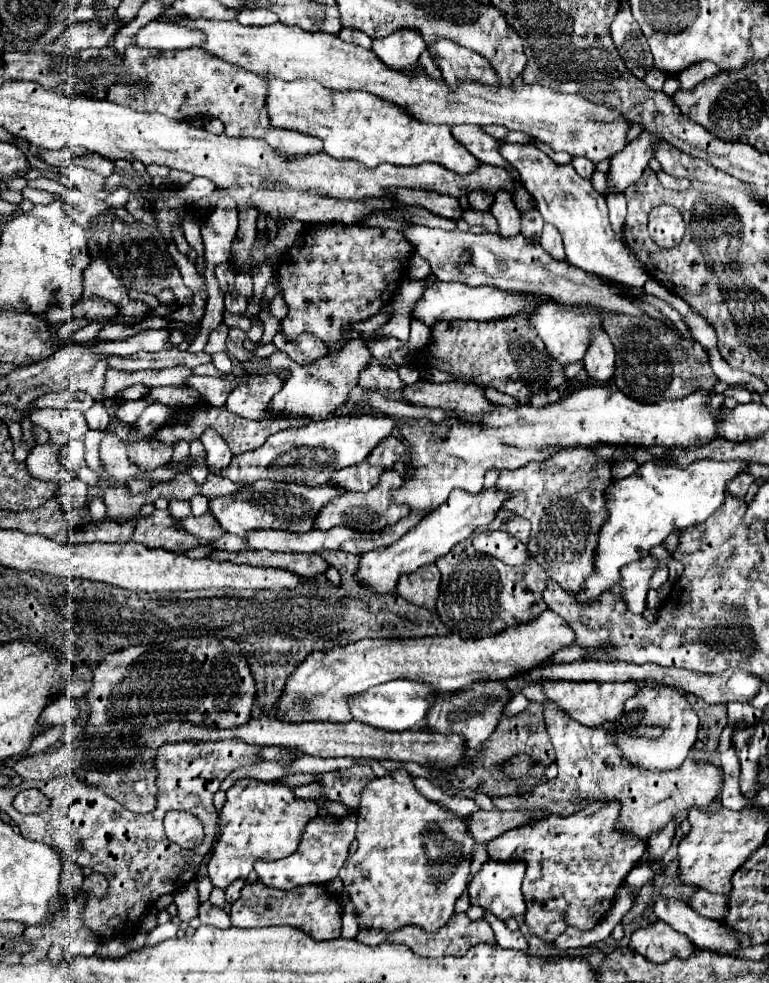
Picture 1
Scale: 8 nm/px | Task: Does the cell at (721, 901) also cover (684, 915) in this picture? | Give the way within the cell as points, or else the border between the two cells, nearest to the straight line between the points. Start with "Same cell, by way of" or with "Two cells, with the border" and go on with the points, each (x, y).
Two cells, with the border (686, 900), (686, 903), (689, 906), (691, 906), (691, 908), (694, 908), (701, 916), (706, 916), (707, 918), (711, 918), (711, 920), (724, 919)

